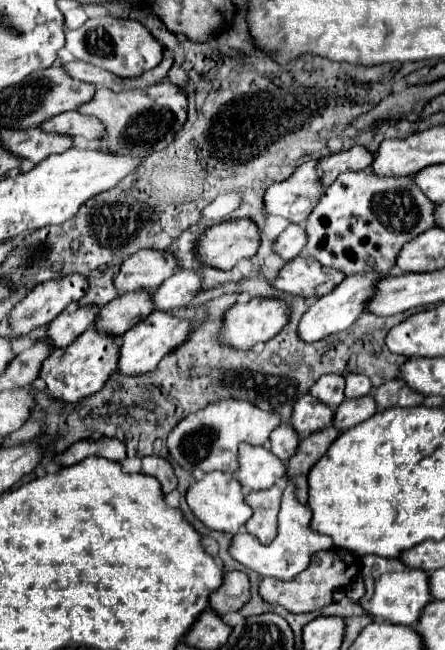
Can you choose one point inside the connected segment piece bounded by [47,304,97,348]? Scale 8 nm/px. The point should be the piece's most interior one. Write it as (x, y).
(64, 329)

